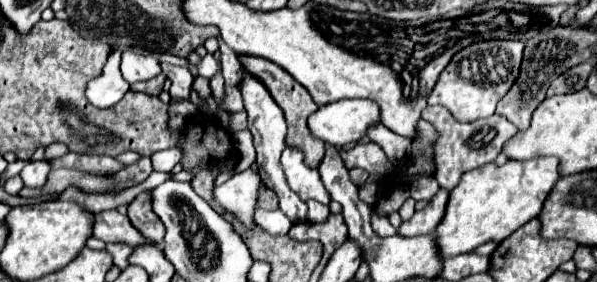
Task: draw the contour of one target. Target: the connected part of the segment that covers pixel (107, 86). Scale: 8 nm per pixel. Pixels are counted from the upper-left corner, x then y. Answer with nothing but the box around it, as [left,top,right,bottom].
[85,51,129,109]

